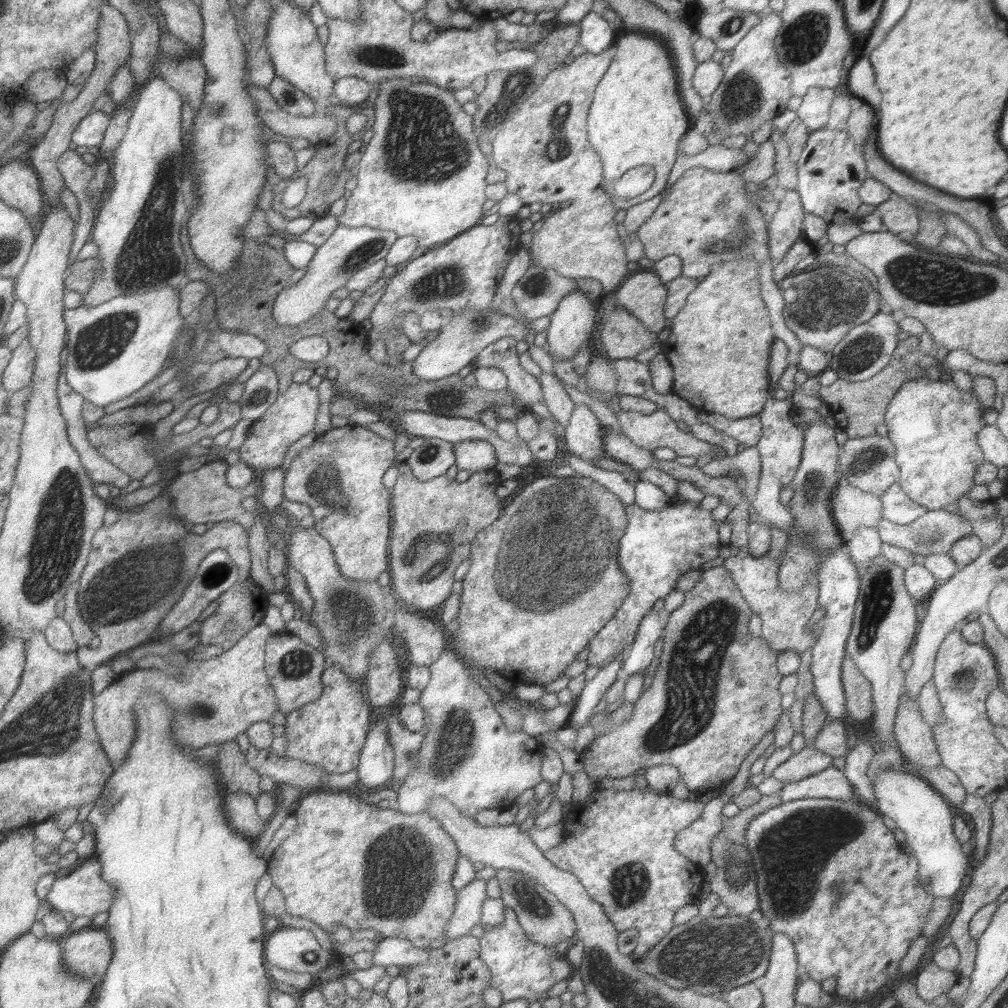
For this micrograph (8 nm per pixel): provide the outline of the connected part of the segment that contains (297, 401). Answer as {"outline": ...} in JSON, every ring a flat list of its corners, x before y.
{"outline":[[291,382,291,386,277,396,277,400,265,410,265,414,257,422,253,422,251,434,247,436,247,440,239,448,239,454,241,454,239,460,249,464,253,470,255,468,259,468,259,470,279,468,283,464,283,458,285,458,287,450,297,440,301,440,303,436,313,432,315,416,317,416,317,404,319,404,317,398,319,398,317,388,311,388,307,384]]}

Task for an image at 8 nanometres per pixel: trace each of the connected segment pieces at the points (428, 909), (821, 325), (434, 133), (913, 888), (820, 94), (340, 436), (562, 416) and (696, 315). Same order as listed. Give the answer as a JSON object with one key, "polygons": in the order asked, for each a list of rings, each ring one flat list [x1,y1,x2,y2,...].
{"polygons":[[[313,790,309,796,301,796,301,802,297,808,293,808,293,816,295,816,295,830,287,836,287,840,283,840,279,844,279,848,271,854,271,858,267,860,267,874,273,880,273,886,277,886,285,898,285,910,289,916,293,918,303,918,309,920,311,924,317,924,319,928,327,930,327,932,335,932,335,924,343,924,347,930,361,930,361,928,371,928,381,932,385,938,387,936,399,936,409,940,413,946,429,950,433,944,441,942,441,936,445,932,445,924,449,922,451,914,453,914,453,906,457,902,457,890,453,888,453,872,457,866,457,848,455,842,447,836,447,832,439,826,439,822,435,822,427,812,421,814,401,814,395,808,379,808,379,804,365,804,359,798,361,792,351,792,351,790]],[[839,256,839,260,841,260,839,264,811,266,805,272,791,274,791,276,787,276,787,280,783,280,783,284,779,284,779,288,783,288,783,302,787,302,787,306,783,308,785,326,797,336,797,342,801,346,817,348,825,354,833,354,833,348,841,342,841,338,853,326,859,326,859,324,871,320,879,312,879,302,881,302,879,292,873,290,873,286,861,276,861,272,853,272,849,266,843,266,845,256]],[[403,78,385,80,377,84,377,88,379,96,375,98,375,104,371,104,375,110,373,140,365,144,361,162,355,168,357,186,351,190,345,212,337,218,337,222,339,226,349,228,371,226,379,230,393,230,397,238,415,236,419,248,439,248,461,232,477,226,477,222,485,216,481,212,481,204,487,200,485,178,489,172,489,162,477,148,471,116,463,112,463,106,455,102,451,90,439,88,429,82,409,84,409,80]],[[791,800,791,802,779,804,775,808,767,808,767,812,761,812,759,816,755,816,755,820,751,820,747,824,745,834,743,834,743,846,751,858,751,862,755,866,755,874,757,874,759,910,763,912,763,918,769,920,769,928,775,932,783,932,791,938,791,942,795,946,797,962,799,962,801,970,811,976,811,980,823,982,831,976,839,978,839,996,837,998,853,1002,853,1004,871,1000,887,980,901,978,901,974,897,970,899,960,905,956,909,944,915,942,917,936,921,936,921,928,927,920,927,910,929,910,931,902,935,900,935,896,925,892,921,888,921,884,917,882,917,860,913,856,903,854,903,846,895,844,893,830,885,828,881,818,883,818,881,814,863,806,861,802,855,804,855,802,839,802,839,800]],[[809,88,803,96,803,102,797,108,797,118,805,124,809,132,827,128,829,122,829,108,835,98,837,90,833,88]],[[341,426,333,428,315,438,315,442,307,448,301,448,293,458,291,466,285,472,283,494,287,502,305,502,309,504,309,512,315,518,313,530,317,530,333,550,335,564,339,566,339,574,349,582,369,584,377,582,383,572,389,572,389,488,381,484,381,478,389,466,393,466,393,458,397,456,395,444,377,436,367,426]],[[553,372,551,374,543,374,539,376,541,388,543,388,543,402,549,408,549,412,553,414,553,418,567,428,569,418,575,410,575,402,569,398,569,394,565,392,565,382,561,382]],[[727,262,713,266,711,272,701,278,697,288,687,296,681,312,671,320,671,336,663,344,667,362,673,368,673,394,687,400,693,408,721,414,729,420,751,418,763,412,767,390,771,388,767,376,769,348,773,342,773,330,769,312,761,300,757,262]]]}

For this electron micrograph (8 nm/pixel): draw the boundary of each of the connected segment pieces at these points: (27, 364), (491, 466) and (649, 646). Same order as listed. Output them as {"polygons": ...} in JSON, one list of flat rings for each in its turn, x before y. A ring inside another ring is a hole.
{"polygons":[[[23,340,13,352,11,352,11,360,5,366,5,372,1,374,1,386,13,394,19,392,21,388,27,388,33,376,33,362,35,360,35,352,29,346,27,340]],[[485,440,457,442,453,446,453,452,455,452,455,466,471,474,479,470,497,470,499,466,493,446,489,446]],[[649,612,641,626,637,628,637,636,633,640,633,644,629,646,627,654,623,656,623,670,627,676,633,676,633,674,645,674,645,670,649,668,651,660,655,658,653,656,653,644,663,636,663,630,665,626,659,624,657,620,657,612]]]}

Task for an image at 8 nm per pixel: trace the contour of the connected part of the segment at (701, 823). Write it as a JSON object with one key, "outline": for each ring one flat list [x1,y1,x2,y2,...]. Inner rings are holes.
{"outline":[[731,794,709,800,703,808,703,814,677,834,675,850,689,862,705,868,711,862,711,842,723,830,721,826,725,822,725,816,721,814,721,810,733,800,735,798]]}

